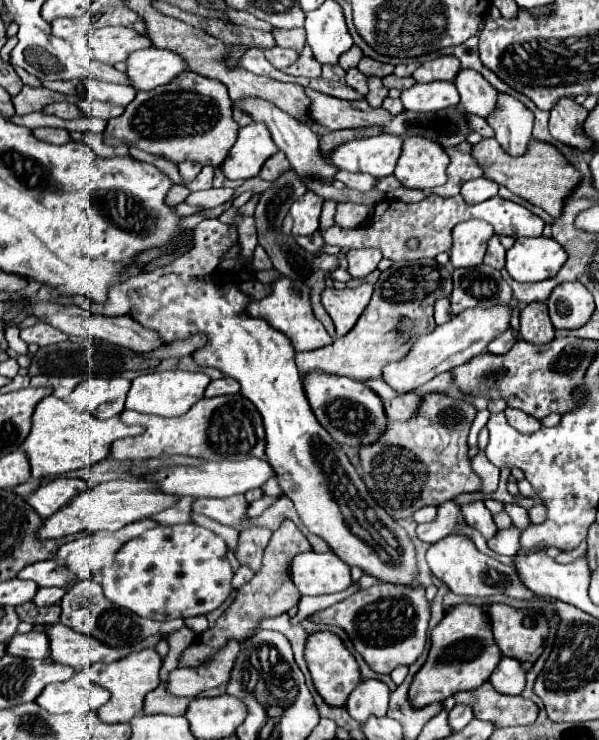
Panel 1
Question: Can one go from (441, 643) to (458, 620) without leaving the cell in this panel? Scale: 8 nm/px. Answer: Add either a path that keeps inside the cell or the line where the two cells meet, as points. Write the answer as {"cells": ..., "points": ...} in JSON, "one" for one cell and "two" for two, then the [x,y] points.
{"cells":"one","points":[[449,632]]}

